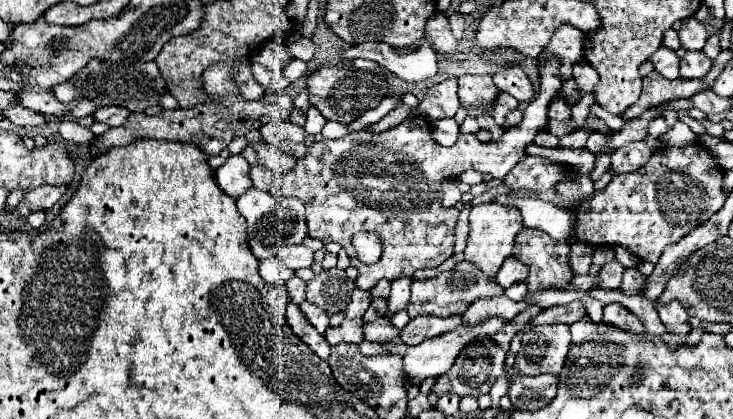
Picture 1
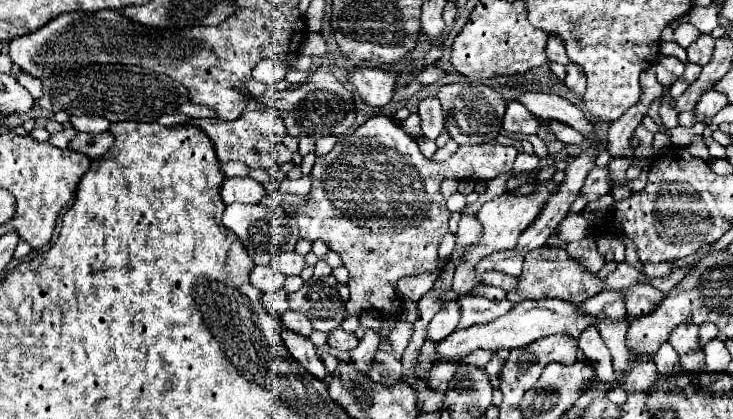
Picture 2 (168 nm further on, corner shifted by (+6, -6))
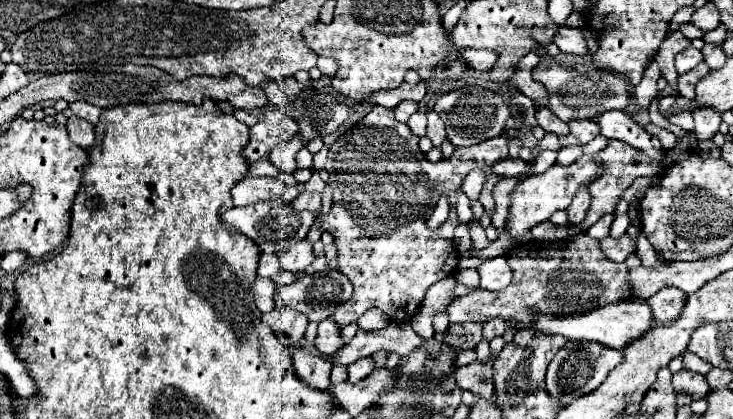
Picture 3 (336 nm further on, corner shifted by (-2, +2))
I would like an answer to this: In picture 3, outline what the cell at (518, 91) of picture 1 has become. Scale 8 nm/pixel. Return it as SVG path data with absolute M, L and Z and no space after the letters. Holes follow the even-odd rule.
M608 111L602 117L596 117L600 125L600 133L608 139L624 141L648 155L650 161L662 161L662 143L656 135L650 135L644 125L640 125L630 113L624 111Z

